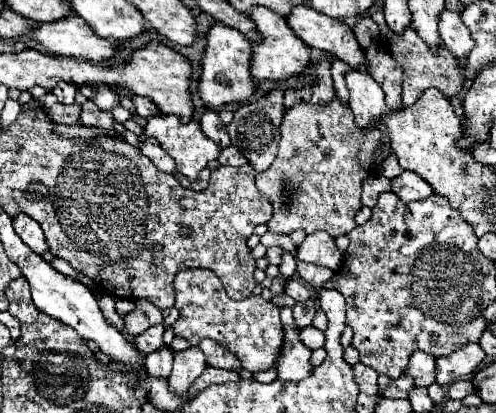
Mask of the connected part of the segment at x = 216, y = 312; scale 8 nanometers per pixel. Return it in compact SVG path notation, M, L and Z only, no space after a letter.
M185 268L175 276L175 308L181 312L179 320L171 326L177 338L185 338L193 346L203 338L213 338L229 348L249 372L273 368L283 342L279 306L273 302L261 296L249 296L241 302L231 300L213 272L207 268Z

